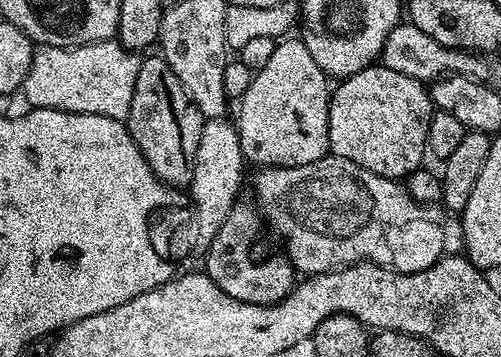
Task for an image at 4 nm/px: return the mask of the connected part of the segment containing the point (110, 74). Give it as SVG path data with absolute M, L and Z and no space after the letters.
M119 41L91 42L85 46L40 46L32 55L22 95L32 108L54 108L71 114L110 116L124 122L134 96L135 69L128 70L130 52Z

